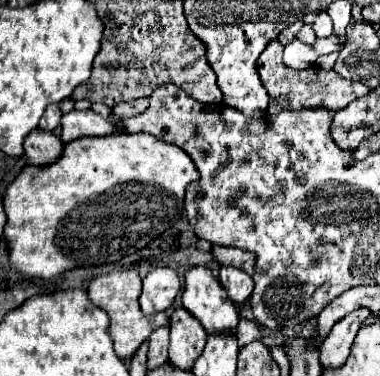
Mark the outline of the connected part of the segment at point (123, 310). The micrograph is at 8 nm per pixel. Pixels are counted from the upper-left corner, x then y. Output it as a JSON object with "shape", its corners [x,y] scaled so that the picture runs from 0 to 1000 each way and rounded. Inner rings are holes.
{"shape":[[[353,715],[337,721],[295,721],[284,731],[253,737],[237,763],[232,763],[232,785],[242,795],[242,806],[253,806],[258,816],[268,816],[284,838],[289,838],[289,891],[300,902],[300,934],[316,955],[347,949],[358,939],[358,928],[395,896],[395,886],[416,870],[437,870],[447,864],[447,843],[437,832],[421,838],[374,838],[368,827],[368,737]]]}

